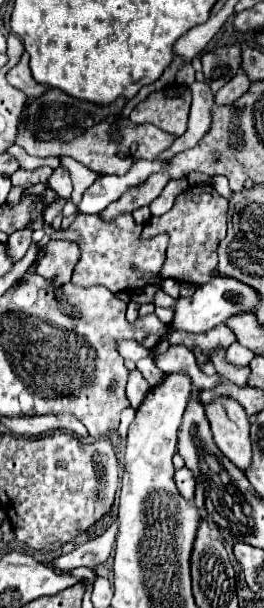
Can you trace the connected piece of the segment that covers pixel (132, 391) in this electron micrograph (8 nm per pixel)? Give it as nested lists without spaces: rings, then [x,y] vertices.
[[[133,370],[133,372],[129,374],[129,380],[127,380],[127,398],[129,398],[131,406],[137,408],[137,406],[143,402],[143,398],[147,396],[149,390],[151,390],[151,386],[149,386],[147,380],[141,376],[141,372],[139,372],[139,370]]]

